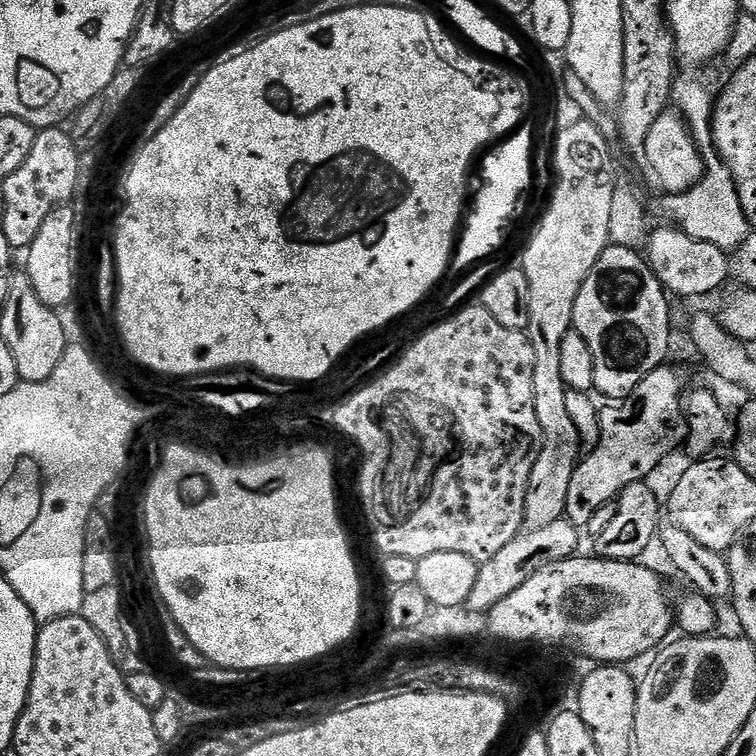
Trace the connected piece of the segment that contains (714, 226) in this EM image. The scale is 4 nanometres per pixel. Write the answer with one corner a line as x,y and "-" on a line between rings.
680,74
676,77
676,85
672,87
674,108
684,117
692,131
692,138
704,161
704,174
693,188
665,195
664,212
672,219
669,221
690,234
690,238
710,242
725,250
735,250
748,236
750,225
740,205
730,170
712,147
712,110
716,107
717,95
717,89
712,89
711,82
700,76

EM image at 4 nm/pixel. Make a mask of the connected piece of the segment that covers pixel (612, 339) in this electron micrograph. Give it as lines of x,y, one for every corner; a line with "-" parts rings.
612,244
604,249
604,252
598,258
598,262
594,262
594,270
590,270
586,282
582,282
582,290
578,290
578,298
574,302
572,326
575,332
582,334
582,338
586,338
586,346
590,346
590,354
594,354
594,389
597,393
601,392
602,395
609,396
612,399
609,401
612,402
622,401
636,389
638,382
642,382
642,378
646,378
646,374
650,374
667,361
664,359
668,356
668,343
672,340
672,316
668,313
668,300
670,301
669,293
665,292
658,282
658,278
653,274
647,259
637,249

